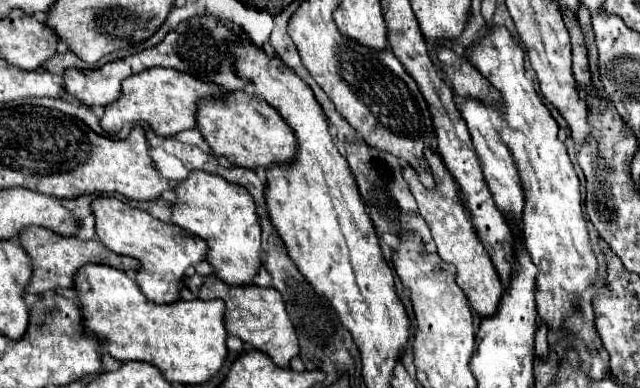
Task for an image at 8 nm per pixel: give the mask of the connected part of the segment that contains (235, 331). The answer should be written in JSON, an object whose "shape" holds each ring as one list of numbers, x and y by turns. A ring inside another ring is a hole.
{"shape":[[191,276,185,280,185,286,199,298,199,300,225,300,225,326,231,336,241,338,243,342,251,344,253,348,271,356,271,360,281,366,289,368,293,356,299,356,299,340,297,332,291,324,291,318,283,306,283,296,275,288,261,288,257,284,251,286,227,286,217,276]]}

